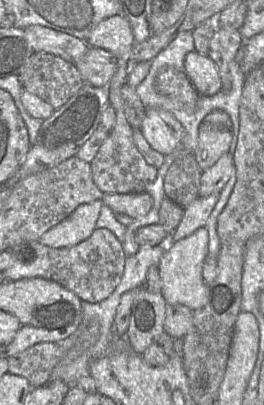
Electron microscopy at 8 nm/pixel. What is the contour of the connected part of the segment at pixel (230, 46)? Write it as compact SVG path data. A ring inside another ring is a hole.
M214 21L214 32L209 41L209 51L207 56L210 57L216 64L222 83L221 90L225 92L229 91L232 87L231 75L229 72L229 64L231 63L231 61L234 60L235 55L238 49L241 47L241 45L243 45L243 37L239 29L218 28L215 26Z

